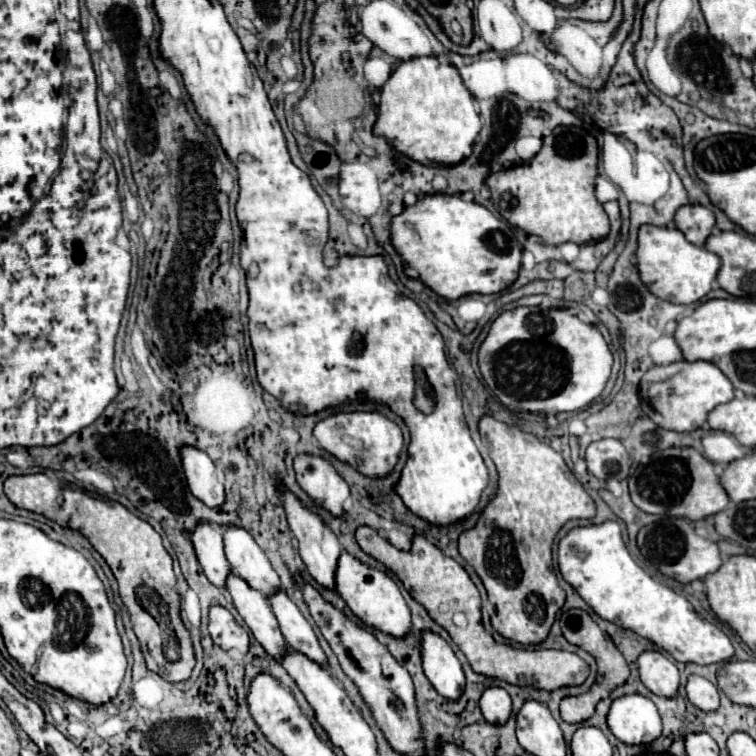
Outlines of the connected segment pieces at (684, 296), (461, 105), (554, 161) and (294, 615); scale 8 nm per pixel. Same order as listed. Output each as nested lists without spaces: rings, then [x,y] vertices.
[[[642,226],[638,234],[638,270],[644,278],[644,284],[658,298],[672,304],[694,304],[704,298],[716,276],[720,272],[720,258],[700,246],[694,246],[686,240],[686,236],[676,228],[660,228],[660,226]]]
[[[436,56],[412,58],[408,62],[400,62],[392,72],[390,80],[382,88],[376,134],[388,138],[388,142],[392,142],[396,150],[400,150],[408,158],[424,166],[452,166],[462,162],[472,154],[480,130],[482,130],[482,122],[474,108],[474,98],[464,86],[458,70],[452,64],[440,64]]]
[[[558,126],[544,138],[542,150],[528,162],[494,172],[486,178],[494,208],[512,224],[528,234],[540,236],[546,244],[564,242],[588,244],[610,234],[610,220],[596,200],[598,142],[580,126]]]
[[[280,592],[270,598],[270,606],[278,618],[280,630],[284,634],[286,642],[290,644],[290,648],[304,654],[306,658],[314,660],[322,668],[328,668],[326,654],[320,648],[310,622],[302,616],[302,612],[296,608],[296,604],[284,592]]]

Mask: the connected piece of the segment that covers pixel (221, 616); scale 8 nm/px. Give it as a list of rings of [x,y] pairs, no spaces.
[[[212,606],[210,608],[210,624],[208,624],[210,636],[214,644],[218,644],[222,650],[232,650],[238,654],[248,654],[250,648],[250,638],[248,632],[234,620],[234,616],[222,608],[222,606]]]

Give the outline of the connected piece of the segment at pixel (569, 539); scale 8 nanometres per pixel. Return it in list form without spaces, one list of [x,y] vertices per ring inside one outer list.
[[[606,520],[602,524],[572,528],[558,544],[558,566],[564,580],[576,588],[582,600],[600,618],[648,638],[676,660],[714,664],[732,658],[734,646],[718,626],[698,616],[682,594],[650,578],[632,560],[618,522]]]

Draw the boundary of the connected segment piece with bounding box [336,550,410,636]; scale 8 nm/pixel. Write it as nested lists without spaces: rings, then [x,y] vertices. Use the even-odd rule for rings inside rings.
[[[346,550],[338,558],[336,568],[336,592],[342,596],[342,600],[350,606],[350,610],[368,626],[374,626],[386,634],[400,636],[408,634],[410,630],[410,610],[400,594],[398,584],[382,570],[370,568],[358,558],[350,556]]]

